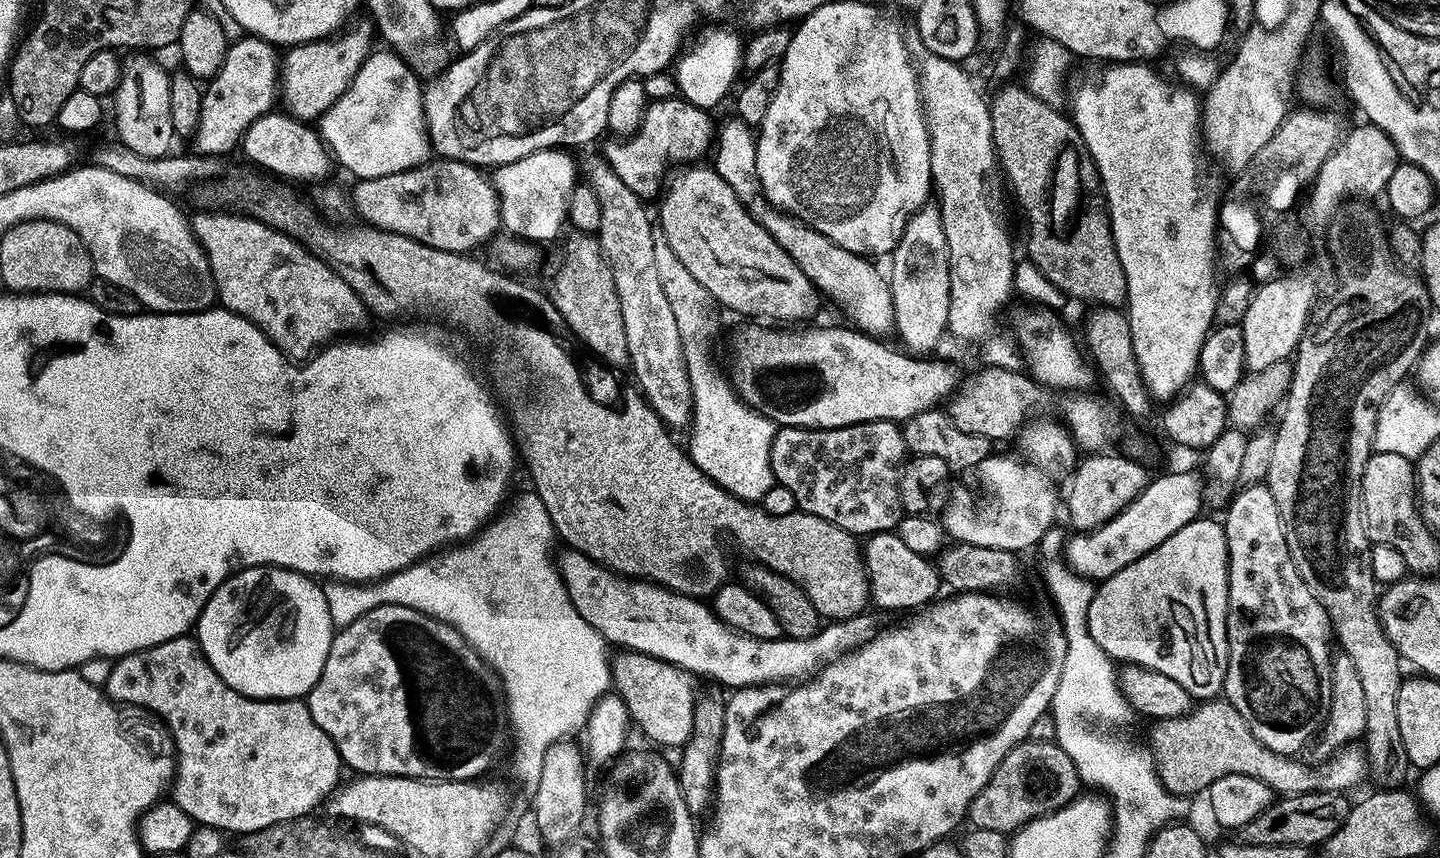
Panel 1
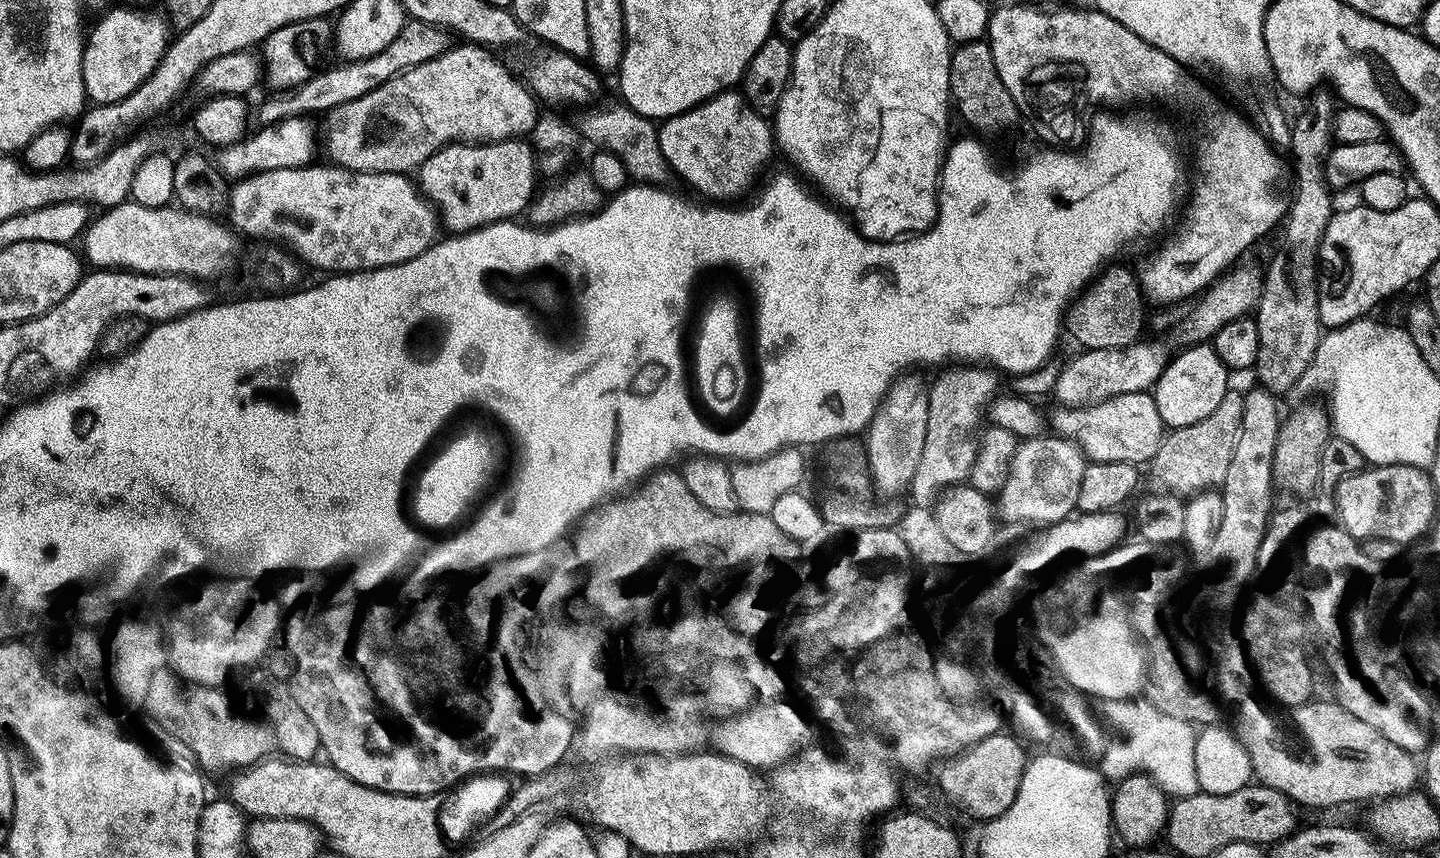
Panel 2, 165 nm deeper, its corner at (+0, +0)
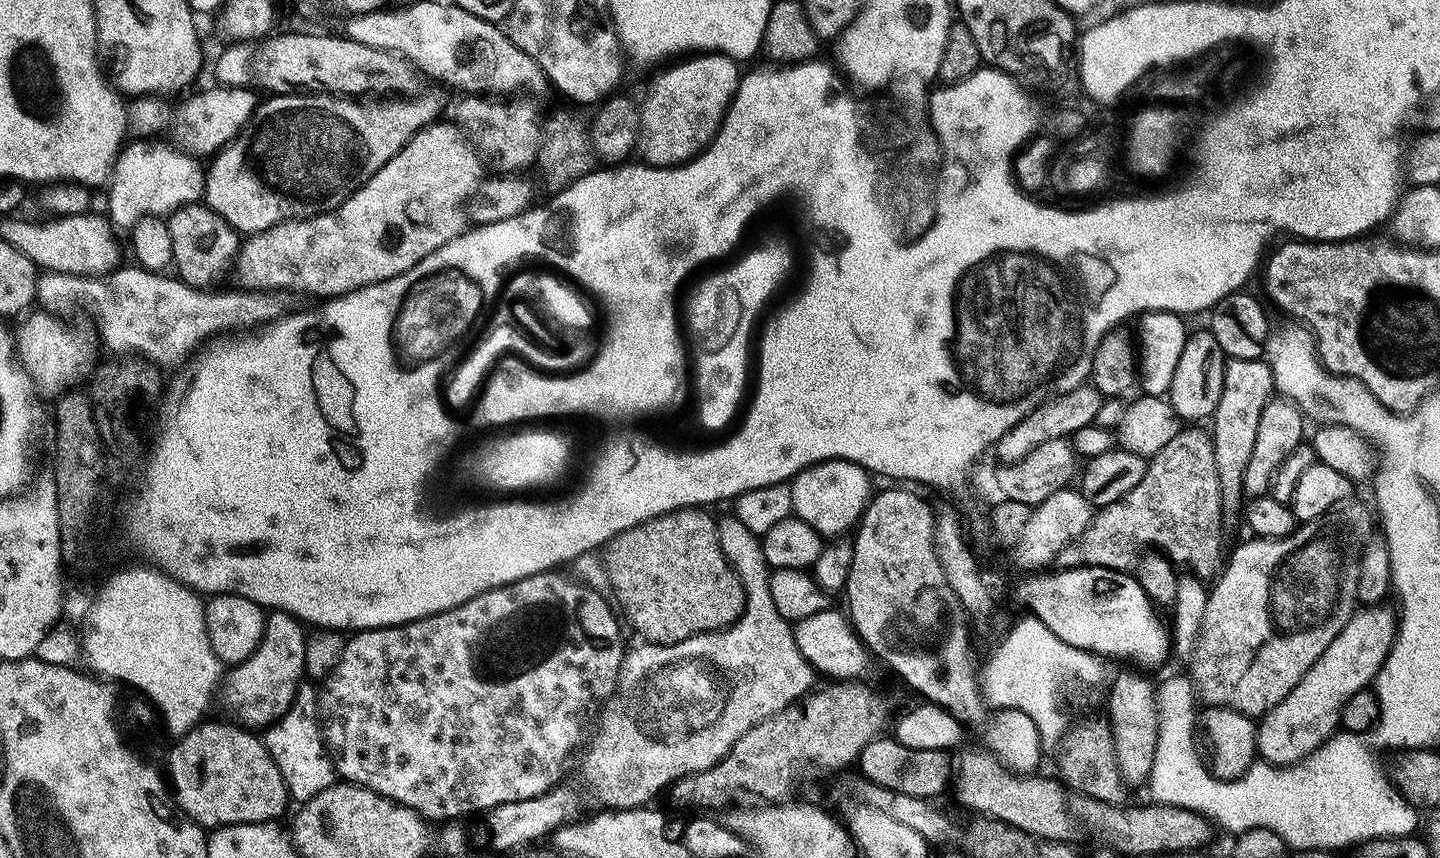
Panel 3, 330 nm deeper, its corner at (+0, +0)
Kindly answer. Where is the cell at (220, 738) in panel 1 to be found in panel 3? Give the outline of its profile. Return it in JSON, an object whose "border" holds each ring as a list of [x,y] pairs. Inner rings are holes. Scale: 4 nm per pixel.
{"border":[[[272,610],[267,613],[264,621],[264,633],[250,658],[246,658],[240,664],[229,667],[222,683],[218,689],[218,696],[224,699],[228,712],[233,721],[239,722],[249,730],[264,730],[290,710],[295,700],[296,691],[299,690],[302,681],[305,679],[304,663],[306,662],[306,648],[309,637],[304,636],[305,625],[289,612]]]}

